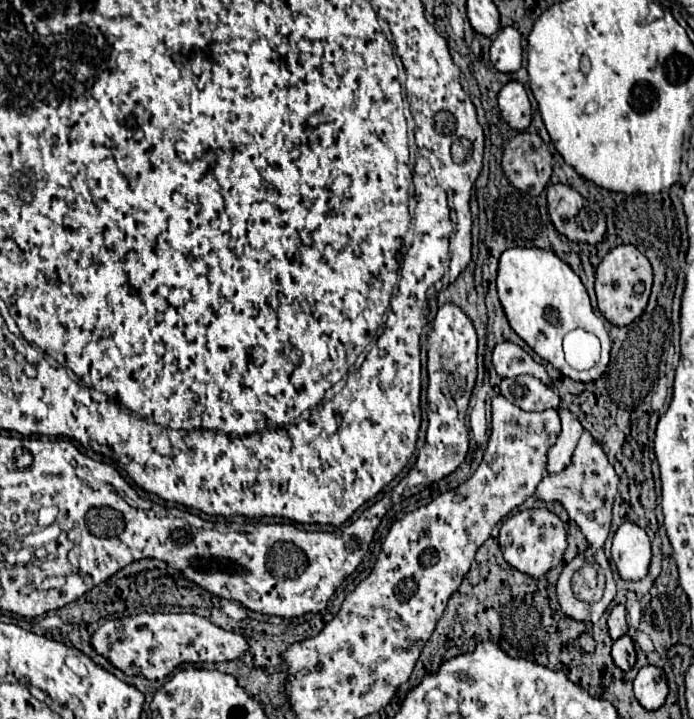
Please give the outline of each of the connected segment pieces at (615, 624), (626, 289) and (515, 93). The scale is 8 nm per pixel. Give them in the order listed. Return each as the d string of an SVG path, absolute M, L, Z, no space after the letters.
M615 605L611 611L609 611L609 619L607 619L607 625L609 625L609 635L611 639L619 639L627 633L627 621L625 621L625 605Z
M619 245L611 249L595 271L595 293L599 301L599 311L605 315L605 319L617 327L633 323L645 309L651 293L653 283L653 269L649 259L637 251L633 245Z
M509 81L497 95L501 117L511 129L523 131L531 123L531 103L525 87L519 81Z

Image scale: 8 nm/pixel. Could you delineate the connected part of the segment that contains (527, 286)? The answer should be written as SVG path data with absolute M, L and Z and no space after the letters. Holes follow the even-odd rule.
M513 247L503 251L499 259L497 291L499 291L499 299L505 309L505 315L509 319L509 325L541 359L549 361L565 377L571 377L583 383L597 381L605 373L609 363L609 351L611 351L611 339L605 327L605 319L593 313L587 289L583 287L581 279L555 253L543 251L537 247L531 247L531 249ZM577 327L591 331L601 341L601 357L595 363L595 367L587 371L573 369L565 361L563 349L561 349L563 335L567 335L571 329L577 329Z

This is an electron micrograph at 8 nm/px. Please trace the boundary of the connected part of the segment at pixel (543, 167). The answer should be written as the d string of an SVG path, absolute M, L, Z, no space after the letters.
M519 133L507 143L501 165L509 183L529 195L539 195L551 177L549 147L531 133Z

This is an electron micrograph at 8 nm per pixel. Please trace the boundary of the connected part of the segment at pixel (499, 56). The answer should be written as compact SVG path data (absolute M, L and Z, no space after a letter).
M503 27L499 35L491 43L491 63L501 73L513 73L523 63L523 47L521 47L521 35L513 27Z

